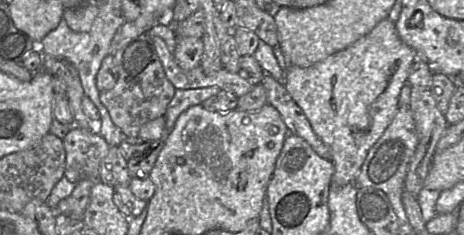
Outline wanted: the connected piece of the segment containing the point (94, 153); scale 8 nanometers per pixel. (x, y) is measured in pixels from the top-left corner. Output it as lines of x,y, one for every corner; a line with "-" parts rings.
72,127
63,138
63,144
66,152
64,178
73,183
97,181
101,161
110,150
106,140
90,128

